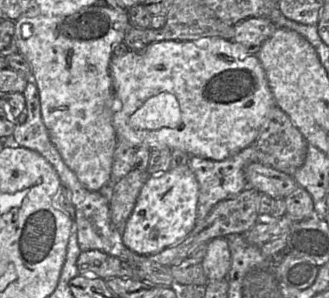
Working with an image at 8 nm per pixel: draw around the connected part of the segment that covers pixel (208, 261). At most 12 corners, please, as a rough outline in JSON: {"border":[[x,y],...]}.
{"border":[[225,237],[207,242],[201,260],[208,281],[227,278],[231,254]]}

